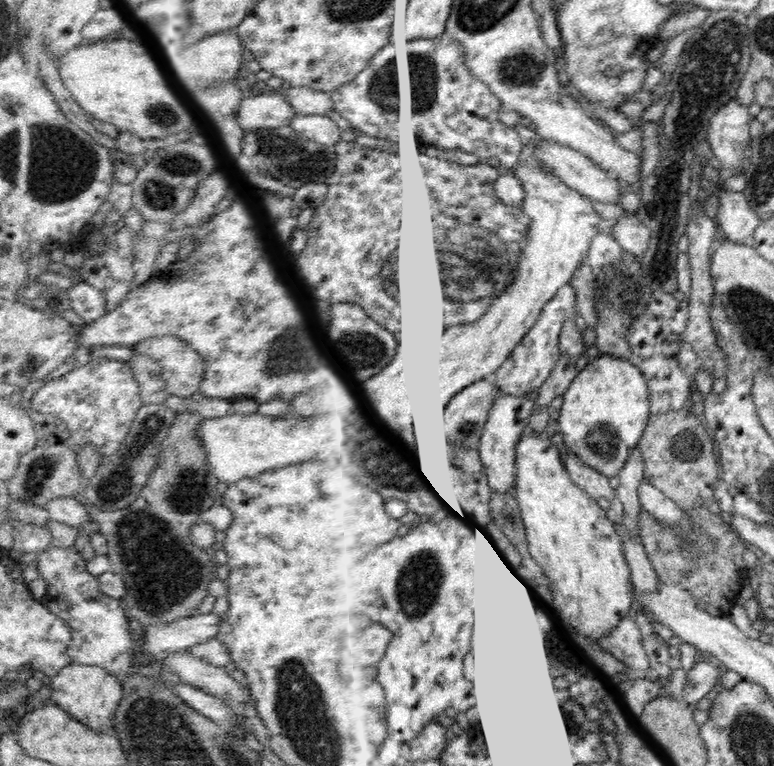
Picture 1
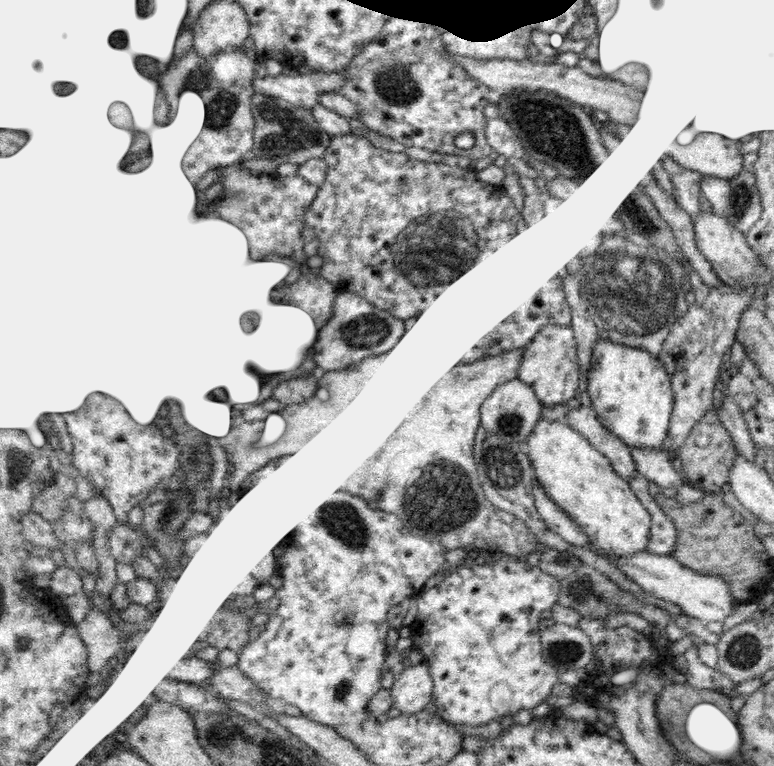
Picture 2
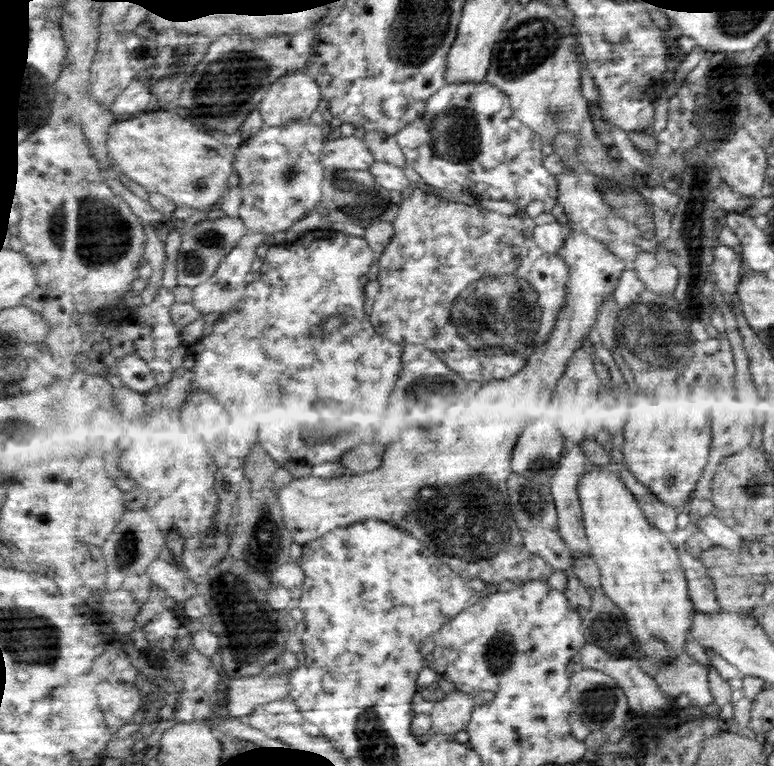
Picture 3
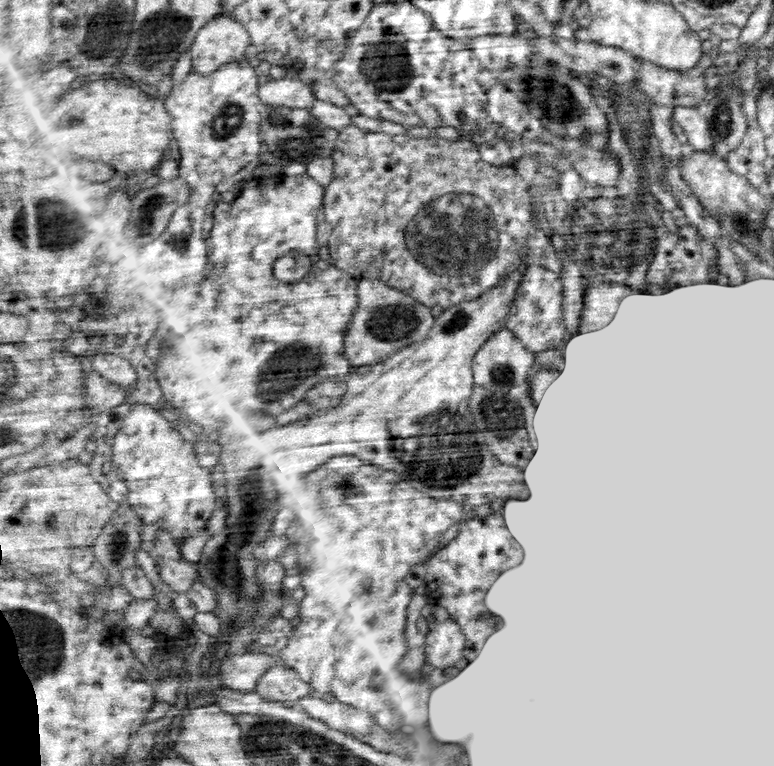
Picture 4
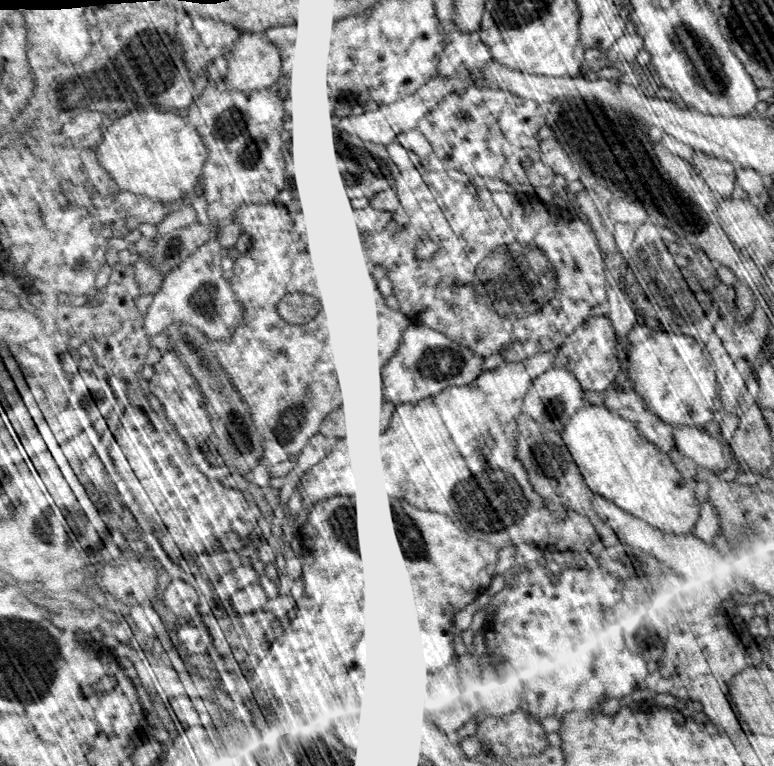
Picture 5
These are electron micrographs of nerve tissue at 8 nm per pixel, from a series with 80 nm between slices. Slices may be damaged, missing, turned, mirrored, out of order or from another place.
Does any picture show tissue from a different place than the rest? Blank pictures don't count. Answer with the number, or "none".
none

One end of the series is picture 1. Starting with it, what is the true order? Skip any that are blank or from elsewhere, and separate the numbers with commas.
1, 3, 4, 2, 5

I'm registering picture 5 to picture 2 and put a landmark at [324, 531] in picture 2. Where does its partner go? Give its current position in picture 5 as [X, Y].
[342, 538]

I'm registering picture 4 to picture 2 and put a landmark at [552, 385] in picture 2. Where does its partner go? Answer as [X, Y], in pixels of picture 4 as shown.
[537, 327]

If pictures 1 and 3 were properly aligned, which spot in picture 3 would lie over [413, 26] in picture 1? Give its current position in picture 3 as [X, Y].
[455, 76]

